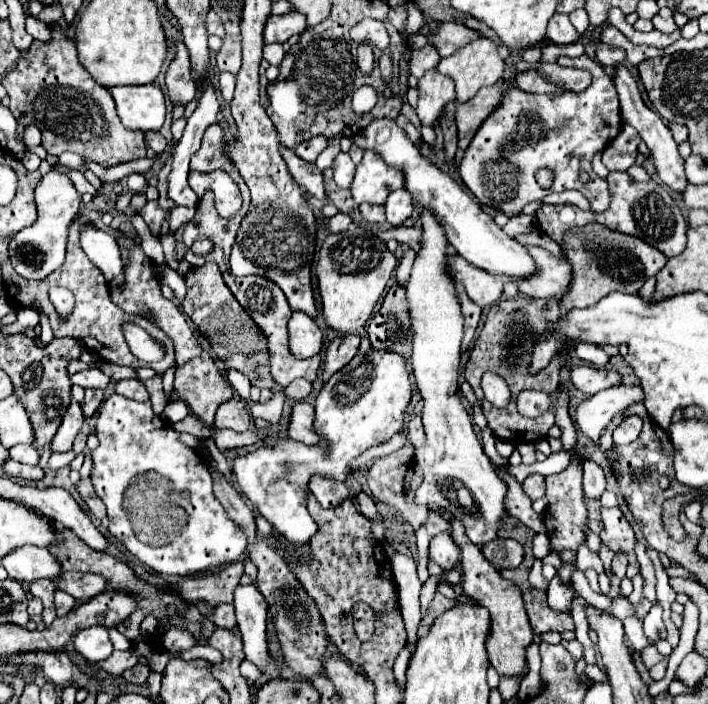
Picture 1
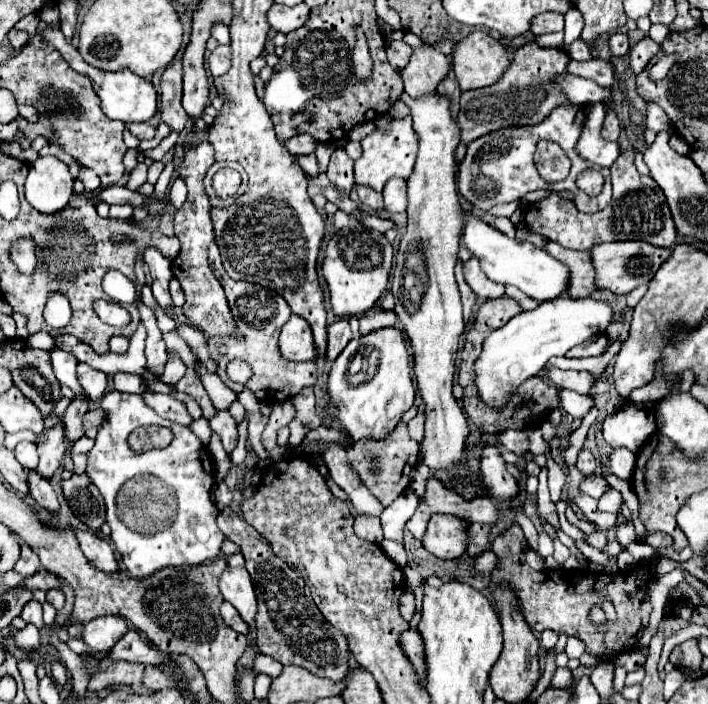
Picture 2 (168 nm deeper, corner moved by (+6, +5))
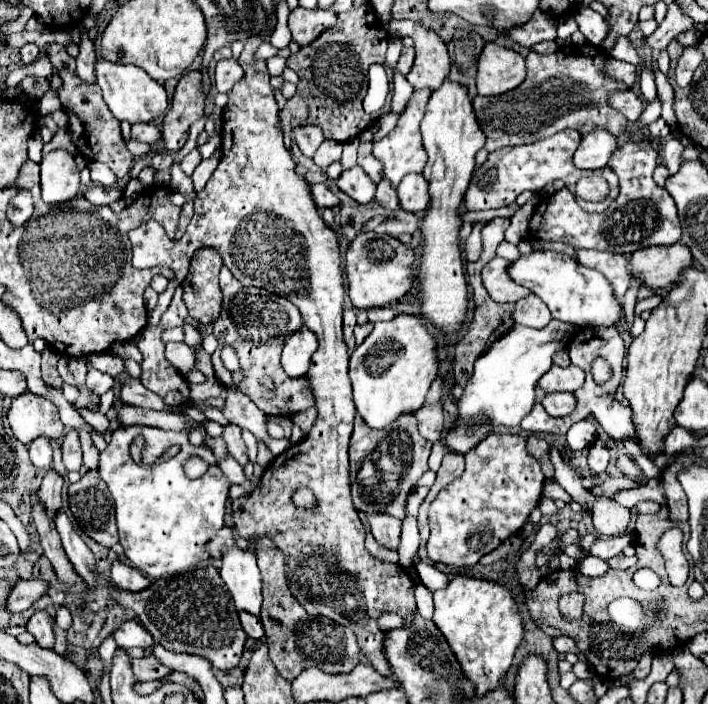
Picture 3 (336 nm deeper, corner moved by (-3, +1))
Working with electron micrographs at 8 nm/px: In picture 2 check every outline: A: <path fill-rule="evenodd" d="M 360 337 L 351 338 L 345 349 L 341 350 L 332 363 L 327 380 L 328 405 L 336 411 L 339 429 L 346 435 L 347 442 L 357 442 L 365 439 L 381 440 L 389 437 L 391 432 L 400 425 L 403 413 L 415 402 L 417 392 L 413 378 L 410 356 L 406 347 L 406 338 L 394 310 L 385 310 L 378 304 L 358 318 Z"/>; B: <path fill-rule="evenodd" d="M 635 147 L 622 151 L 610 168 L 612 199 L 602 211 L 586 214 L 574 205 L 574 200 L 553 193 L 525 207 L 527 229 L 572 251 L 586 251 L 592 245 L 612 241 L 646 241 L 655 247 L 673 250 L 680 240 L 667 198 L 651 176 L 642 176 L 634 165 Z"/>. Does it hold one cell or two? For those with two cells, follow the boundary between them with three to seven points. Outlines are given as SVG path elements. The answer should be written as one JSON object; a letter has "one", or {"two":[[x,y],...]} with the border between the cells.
{"A":{"two":[[397,325],[387,325],[373,329],[361,336]]},"B":"one"}

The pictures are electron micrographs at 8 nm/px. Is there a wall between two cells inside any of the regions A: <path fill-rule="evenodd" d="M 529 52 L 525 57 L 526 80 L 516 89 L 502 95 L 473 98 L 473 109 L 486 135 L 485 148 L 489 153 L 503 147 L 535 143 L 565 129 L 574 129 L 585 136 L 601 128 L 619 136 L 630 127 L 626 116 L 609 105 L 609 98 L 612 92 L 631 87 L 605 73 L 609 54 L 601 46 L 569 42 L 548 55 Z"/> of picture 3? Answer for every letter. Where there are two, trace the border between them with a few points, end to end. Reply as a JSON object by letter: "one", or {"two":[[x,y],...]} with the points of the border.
{"A":"one"}

